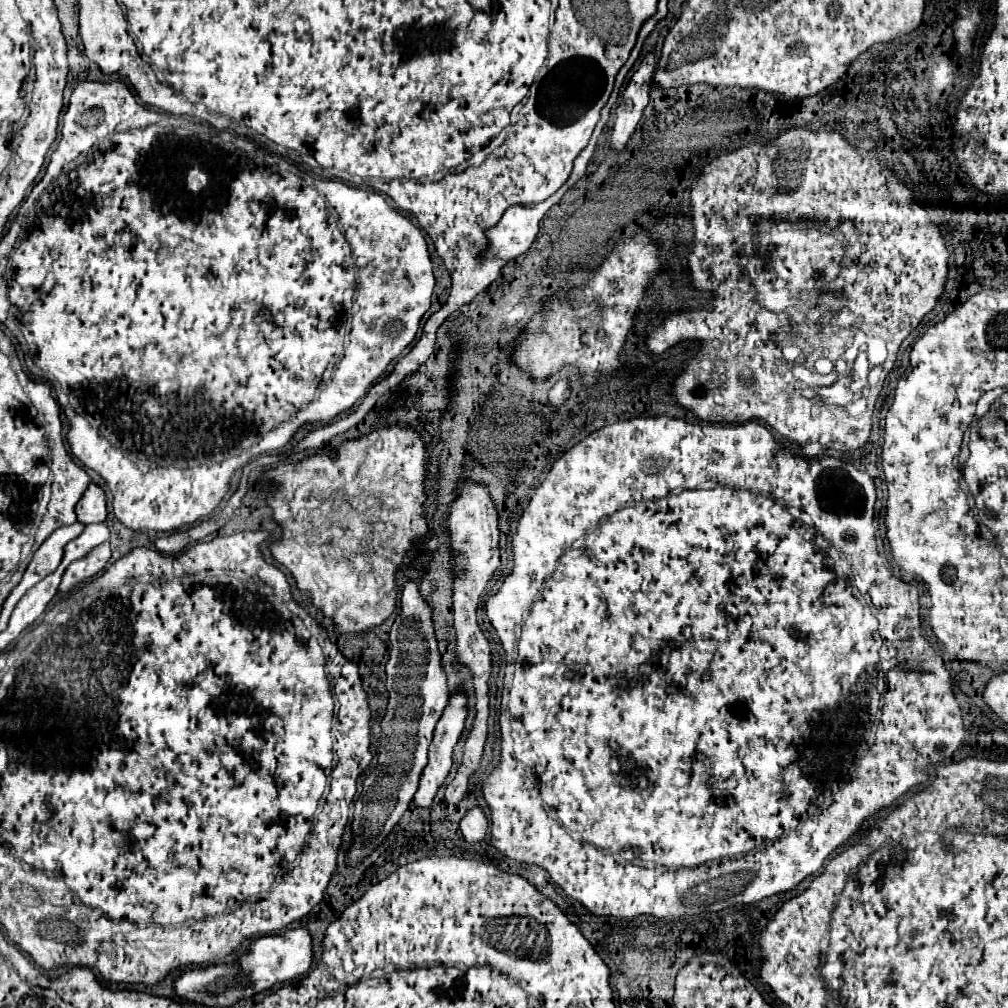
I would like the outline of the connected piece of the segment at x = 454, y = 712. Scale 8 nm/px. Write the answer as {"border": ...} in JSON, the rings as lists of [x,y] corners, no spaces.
{"border":[[[459,690],[449,698],[445,714],[441,716],[435,728],[433,742],[429,748],[429,764],[421,774],[419,788],[413,796],[413,804],[417,808],[429,808],[439,786],[445,782],[453,764],[451,762],[453,746],[459,742],[459,736],[465,726],[465,718],[467,718],[467,698]]]}

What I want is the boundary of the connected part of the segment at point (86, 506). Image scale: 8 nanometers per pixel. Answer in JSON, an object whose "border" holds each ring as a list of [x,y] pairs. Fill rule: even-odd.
{"border":[[[91,484],[81,502],[75,506],[75,514],[77,514],[77,520],[81,524],[95,524],[95,522],[105,522],[107,518],[107,510],[105,510],[105,494],[99,486]]]}

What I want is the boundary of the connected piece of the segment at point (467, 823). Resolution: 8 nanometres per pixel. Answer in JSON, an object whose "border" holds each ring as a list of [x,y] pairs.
{"border":[[[475,806],[461,818],[459,828],[461,828],[461,834],[467,842],[481,842],[485,838],[489,822],[487,822],[483,810],[479,806]]]}

